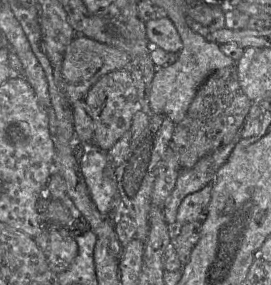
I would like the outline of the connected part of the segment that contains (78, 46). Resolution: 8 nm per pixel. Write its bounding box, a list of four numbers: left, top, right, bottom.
[61,34,132,105]

